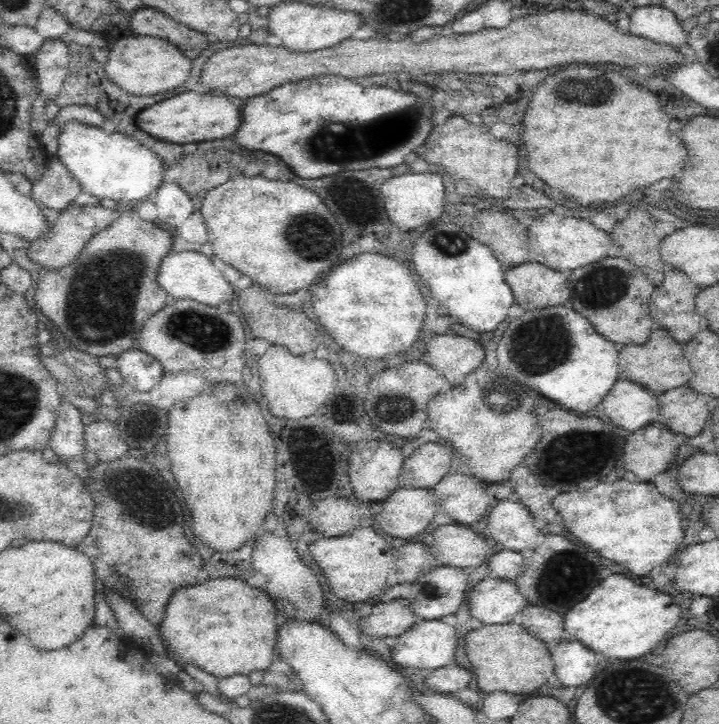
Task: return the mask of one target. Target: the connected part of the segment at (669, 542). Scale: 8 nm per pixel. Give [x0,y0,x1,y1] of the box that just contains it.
[553,480,684,576]

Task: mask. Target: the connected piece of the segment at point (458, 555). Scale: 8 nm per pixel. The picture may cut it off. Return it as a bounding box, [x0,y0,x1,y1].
[428,523,491,568]

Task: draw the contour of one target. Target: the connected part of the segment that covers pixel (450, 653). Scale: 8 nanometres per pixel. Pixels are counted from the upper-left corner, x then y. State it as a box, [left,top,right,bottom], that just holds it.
[390,619,457,672]

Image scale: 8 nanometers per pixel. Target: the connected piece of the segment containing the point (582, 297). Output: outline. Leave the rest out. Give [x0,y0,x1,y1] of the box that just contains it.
[568,254,655,346]

